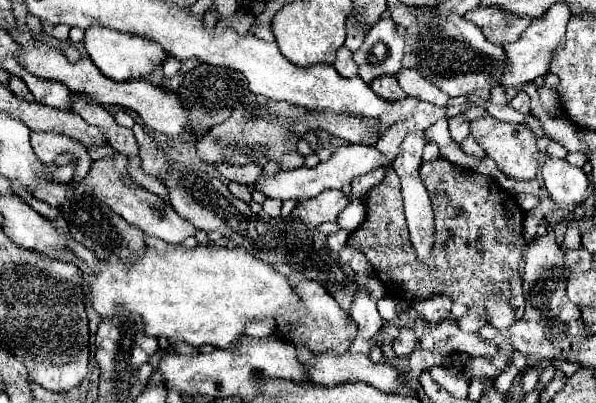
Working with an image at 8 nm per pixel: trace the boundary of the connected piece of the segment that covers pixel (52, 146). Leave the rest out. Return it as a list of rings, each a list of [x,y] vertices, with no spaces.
[[[34,132],[32,134],[32,148],[44,164],[52,164],[54,158],[64,152],[76,154],[76,158],[86,152],[82,142],[72,140],[66,134],[56,134],[56,132]]]

